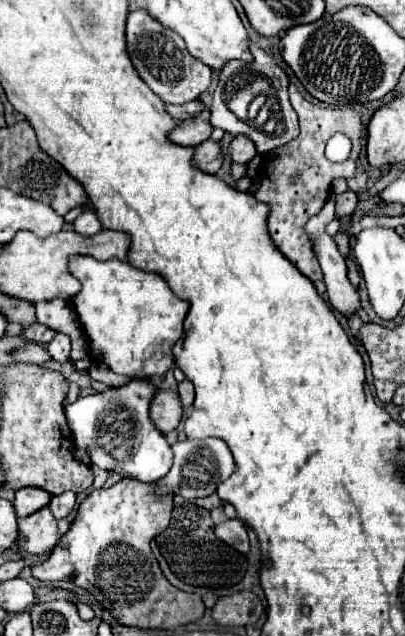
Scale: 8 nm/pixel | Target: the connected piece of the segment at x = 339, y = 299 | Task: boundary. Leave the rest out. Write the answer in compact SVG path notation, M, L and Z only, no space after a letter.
M330 194L328 202L326 202L324 208L320 210L320 214L316 214L314 218L308 220L306 232L310 234L310 238L312 238L312 242L314 242L314 252L316 252L316 256L318 256L320 266L322 266L322 272L324 272L324 282L326 282L326 286L328 286L328 292L326 292L326 294L328 294L328 300L330 300L332 308L336 308L340 314L344 314L344 316L348 318L348 316L352 316L352 314L356 314L356 312L360 310L360 296L358 296L358 290L350 284L350 280L348 280L348 276L346 276L346 262L344 262L344 258L340 256L334 238L326 234L326 224L336 218L334 208L336 208L336 198L334 198L334 194Z

